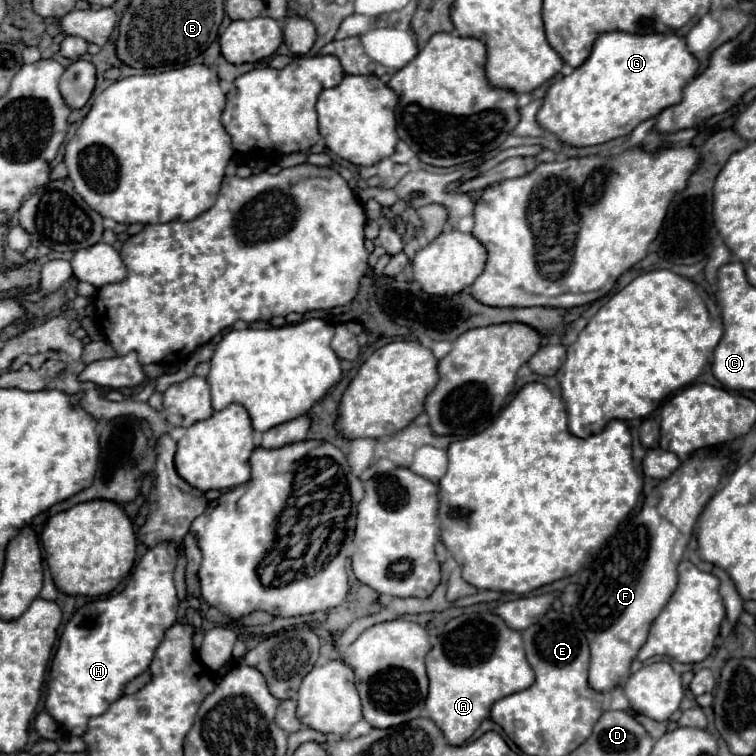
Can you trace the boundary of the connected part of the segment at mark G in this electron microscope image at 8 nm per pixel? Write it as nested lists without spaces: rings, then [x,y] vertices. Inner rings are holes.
[[[604,32],[596,38],[590,56],[570,76],[556,80],[538,110],[538,122],[542,128],[554,132],[562,142],[572,146],[604,144],[612,138],[628,136],[640,122],[658,116],[664,108],[682,100],[682,90],[698,70],[696,56],[688,50],[686,40],[674,32],[662,34],[628,34],[628,32]]]

